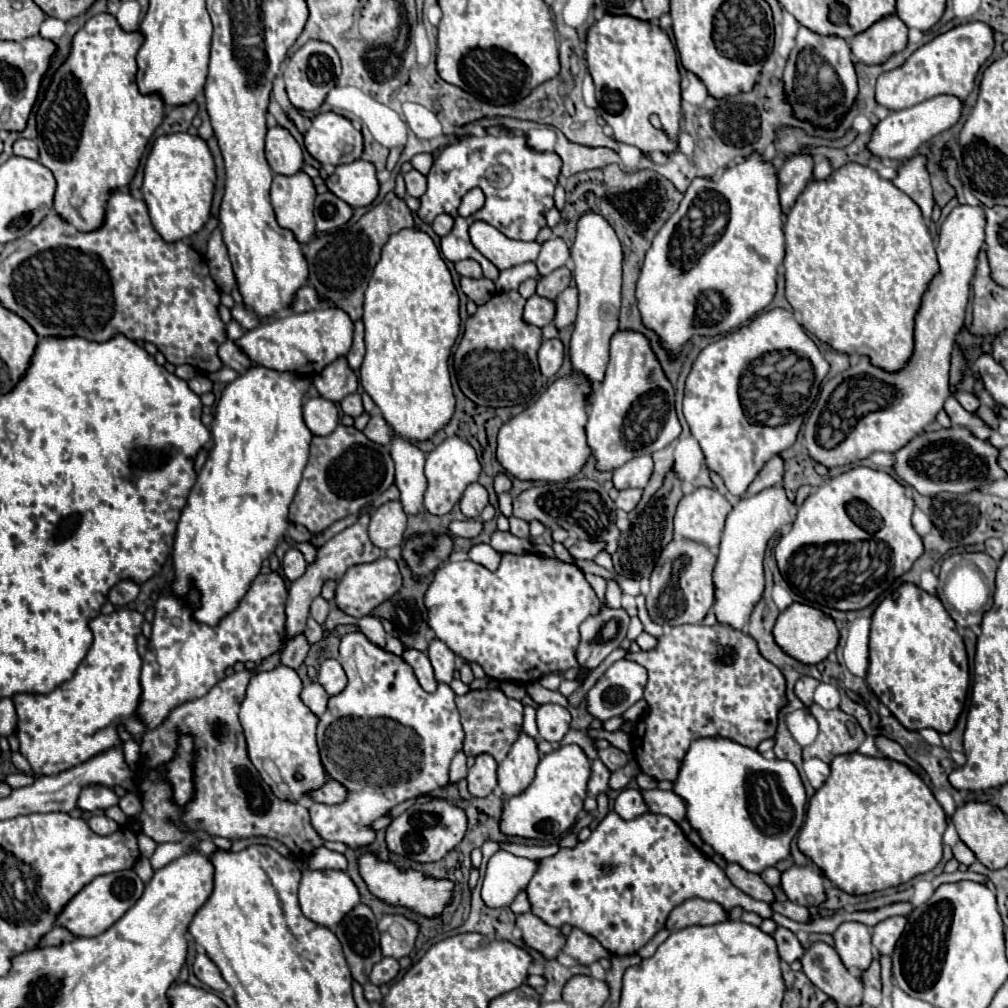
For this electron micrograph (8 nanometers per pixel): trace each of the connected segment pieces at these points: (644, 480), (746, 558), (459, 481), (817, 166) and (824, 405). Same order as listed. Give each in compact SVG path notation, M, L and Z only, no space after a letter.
M640 456L640 458L632 458L632 462L626 462L624 466L616 468L612 472L612 482L618 490L624 488L646 488L646 484L650 482L654 464L652 464L652 456Z
M774 486L762 490L754 496L742 498L726 518L726 528L718 548L718 562L714 568L714 586L716 586L716 602L714 614L720 624L728 624L732 628L742 630L752 614L754 604L762 598L764 590L764 550L774 532L790 522L790 502L784 494L782 486Z
M454 436L454 438L444 440L440 446L436 446L426 456L426 470L424 472L426 472L426 478L428 478L428 490L424 494L424 506L430 514L444 516L454 508L454 504L458 504L466 486L478 480L480 462L476 458L474 448L468 442Z
M814 158L814 176L812 180L824 180L832 172L832 166L824 158Z
M956 206L940 228L936 246L940 274L930 282L914 324L914 354L908 366L896 374L884 372L860 358L856 366L830 378L804 426L806 450L814 462L826 468L846 466L868 458L872 452L898 452L918 436L942 410L950 396L948 370L954 338L964 324L970 280L976 270L978 250L984 244L982 208Z

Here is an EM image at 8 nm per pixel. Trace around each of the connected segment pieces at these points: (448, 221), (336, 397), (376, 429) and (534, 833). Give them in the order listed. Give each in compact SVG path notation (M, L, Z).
M448 214L436 216L436 220L432 222L432 230L434 230L438 236L446 236L446 234L452 230L452 218L450 218Z
M338 358L336 362L332 362L332 366L326 366L314 378L314 386L318 388L318 392L320 392L322 398L338 404L338 402L342 402L342 398L346 398L348 394L356 392L358 378L348 368L346 358Z
M374 414L370 416L370 422L368 426L364 428L364 436L376 444L382 444L382 446L388 446L390 440L392 440L392 432L390 432L390 426L386 424L386 420L380 416L380 414Z
M558 746L554 752L546 754L538 768L532 784L518 796L506 800L500 816L500 832L504 836L518 836L540 840L544 844L560 842L562 834L570 832L578 814L584 808L586 782L590 774L590 760L576 746Z

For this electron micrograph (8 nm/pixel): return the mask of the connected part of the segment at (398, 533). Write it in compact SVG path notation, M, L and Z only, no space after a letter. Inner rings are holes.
M386 502L370 516L370 540L374 546L388 550L402 542L406 530L406 514L400 502Z

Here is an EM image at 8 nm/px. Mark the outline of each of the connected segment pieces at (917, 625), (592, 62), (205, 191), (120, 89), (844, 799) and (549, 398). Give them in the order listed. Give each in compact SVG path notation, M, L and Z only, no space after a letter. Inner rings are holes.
M902 584L894 596L886 598L876 608L870 630L870 668L866 682L878 700L908 730L932 728L940 734L946 734L956 726L968 694L968 658L964 642L956 632L956 624L944 610L938 596L932 596L914 584Z
M604 14L604 18L598 20L588 30L586 62L588 62L588 72L596 86L598 114L612 128L614 140L636 146L646 156L650 156L654 150L660 150L662 154L672 154L678 148L678 144L676 140L668 140L668 136L678 138L680 122L682 122L680 74L676 68L676 50L670 44L670 38L660 30L658 22L650 24L650 22L640 22L636 18L612 18L610 14ZM652 114L658 114L660 122L666 126L668 136L650 124Z
M178 132L154 140L144 166L142 196L154 228L166 242L184 240L208 222L214 182L214 160L202 138Z
M98 14L90 18L86 26L74 36L70 58L56 70L36 114L40 164L44 164L58 182L54 210L80 232L92 232L104 224L108 198L112 192L128 188L138 170L146 144L164 120L164 102L160 102L160 98L154 94L142 96L134 82L136 52L142 40L144 38L140 38L140 32L124 32L110 14Z
M866 738L858 752L842 754L832 760L830 776L810 798L806 822L798 836L800 852L820 868L822 876L842 892L854 896L894 888L902 882L910 882L914 876L934 870L942 860L942 834L946 830L942 806L908 766L890 758L880 758L882 752L874 738Z
M572 372L568 378L558 378L542 396L524 412L508 420L498 432L496 460L518 480L532 482L562 482L574 478L586 464L590 450L586 444L586 396L590 384L580 374Z

